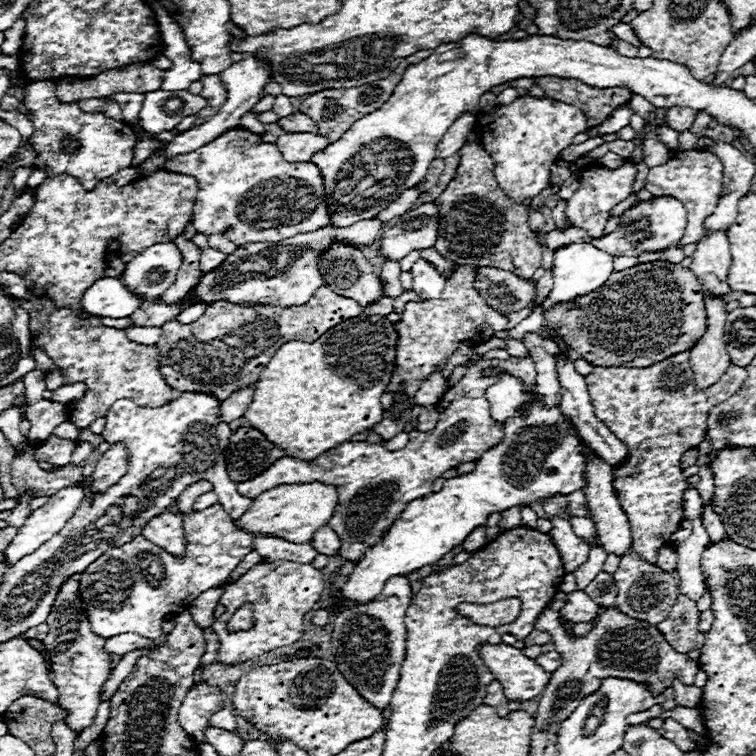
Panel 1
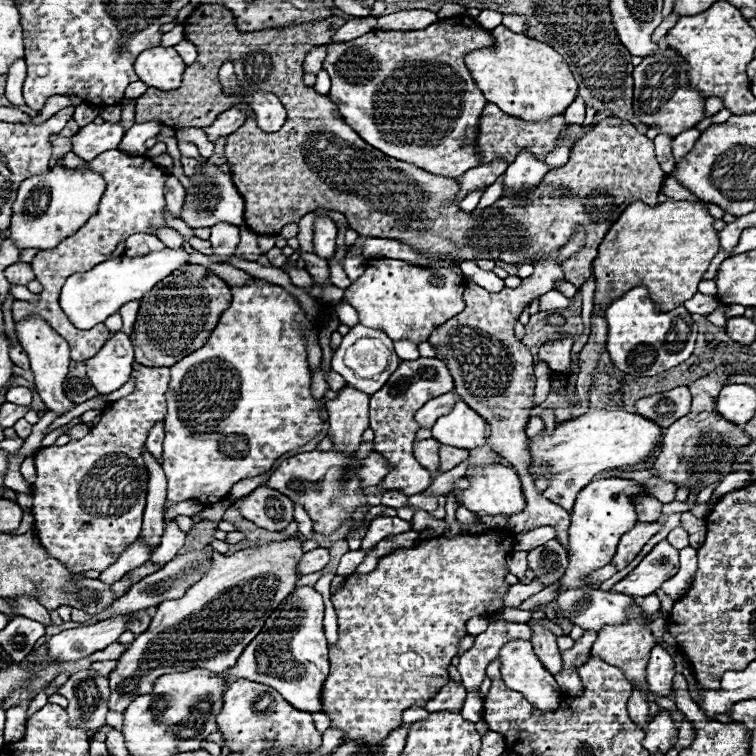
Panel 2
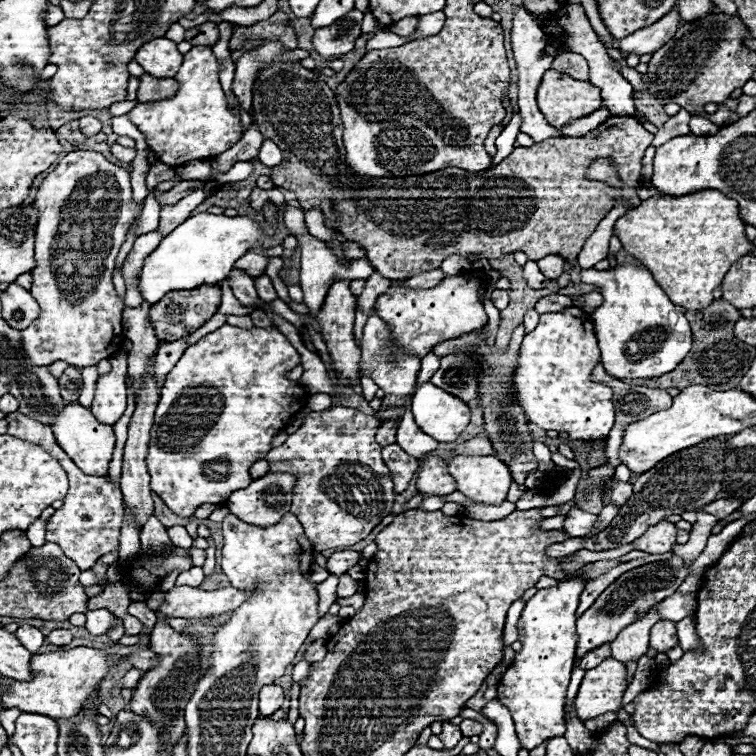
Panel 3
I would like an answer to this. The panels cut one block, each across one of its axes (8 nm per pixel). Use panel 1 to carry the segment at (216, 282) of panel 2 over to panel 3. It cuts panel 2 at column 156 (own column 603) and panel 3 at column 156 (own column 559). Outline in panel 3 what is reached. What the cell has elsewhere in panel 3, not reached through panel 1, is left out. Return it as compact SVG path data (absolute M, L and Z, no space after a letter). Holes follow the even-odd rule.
M202 284L200 288L192 288L192 290L172 290L164 294L164 298L158 304L152 304L150 320L154 324L158 340L174 342L184 334L192 334L204 322L208 322L214 316L218 306L220 306L220 288L218 286Z

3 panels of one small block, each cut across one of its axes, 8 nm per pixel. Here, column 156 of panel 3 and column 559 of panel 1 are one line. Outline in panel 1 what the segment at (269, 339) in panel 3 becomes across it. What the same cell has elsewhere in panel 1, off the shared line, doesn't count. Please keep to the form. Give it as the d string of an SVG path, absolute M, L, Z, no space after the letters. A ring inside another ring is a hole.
M500 372L498 382L488 386L486 398L492 418L504 422L504 440L486 450L478 462L474 462L476 468L470 474L448 478L440 492L418 498L406 506L382 542L368 548L360 564L354 566L354 572L342 586L348 600L370 602L392 576L410 574L438 562L444 554L462 544L474 528L484 526L492 512L500 514L512 506L526 506L530 502L540 504L554 494L568 496L586 488L586 458L582 454L586 442L578 436L562 408L546 408L544 398L534 394L526 416L518 416L516 410L520 404L528 402L528 394L524 392L524 382L510 372Z

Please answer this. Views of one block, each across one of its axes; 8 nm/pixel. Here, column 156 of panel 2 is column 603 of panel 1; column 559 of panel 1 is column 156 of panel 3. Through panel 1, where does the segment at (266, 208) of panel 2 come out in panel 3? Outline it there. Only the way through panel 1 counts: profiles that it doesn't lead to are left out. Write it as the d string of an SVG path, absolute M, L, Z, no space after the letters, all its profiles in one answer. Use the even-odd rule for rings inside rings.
M150 74L140 76L138 88L138 102L154 102L164 100L176 94L176 80L174 78L154 78Z

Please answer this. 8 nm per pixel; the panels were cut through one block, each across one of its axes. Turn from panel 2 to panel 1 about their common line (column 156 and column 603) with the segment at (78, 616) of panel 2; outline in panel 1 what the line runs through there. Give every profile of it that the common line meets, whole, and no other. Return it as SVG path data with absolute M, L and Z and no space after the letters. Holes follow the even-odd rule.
M600 572L584 590L598 606L614 606L618 596L618 586L614 582L614 576L608 572Z

